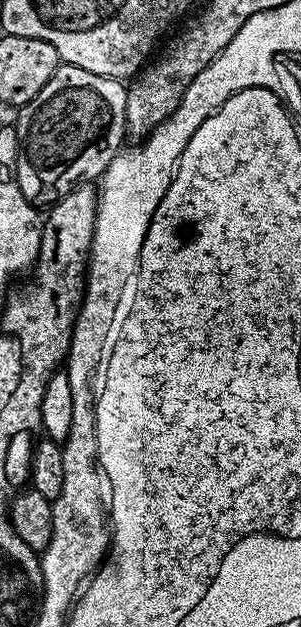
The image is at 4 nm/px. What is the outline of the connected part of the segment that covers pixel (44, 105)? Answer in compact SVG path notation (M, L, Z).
M62 63L56 73L17 112L18 120L18 184L20 193L29 203L35 205L53 205L63 199L76 187L101 180L108 165L123 150L122 138L127 138L126 129L126 93L128 87L123 80L109 79L96 73L88 73L88 69L80 69L71 63Z

